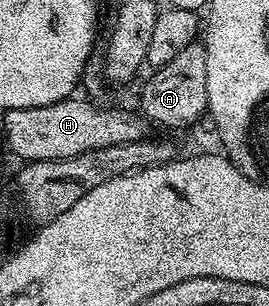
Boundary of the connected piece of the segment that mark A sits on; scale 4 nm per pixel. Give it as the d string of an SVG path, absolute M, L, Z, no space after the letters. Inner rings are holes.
M196 40L172 63L153 70L149 74L150 82L142 89L142 109L140 113L151 126L163 125L166 129L186 129L207 116L208 110L208 55L206 46ZM154 124L154 125L153 125Z

